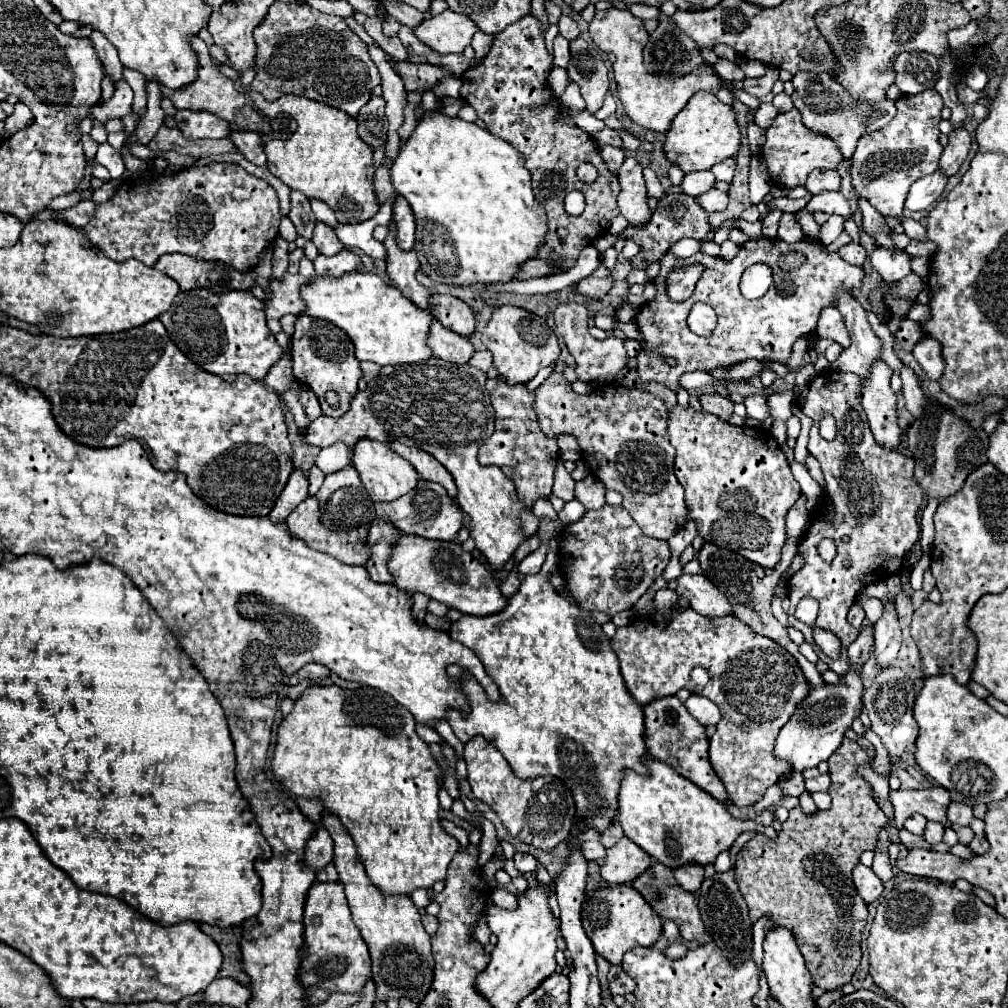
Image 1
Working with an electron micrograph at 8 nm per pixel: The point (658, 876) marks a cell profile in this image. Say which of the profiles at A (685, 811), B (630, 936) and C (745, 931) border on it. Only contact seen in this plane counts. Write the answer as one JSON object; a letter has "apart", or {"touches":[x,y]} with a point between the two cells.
{"A":{"touches":[664,864]},"B":{"touches":[646,901]},"C":{"touches":[701,918]}}

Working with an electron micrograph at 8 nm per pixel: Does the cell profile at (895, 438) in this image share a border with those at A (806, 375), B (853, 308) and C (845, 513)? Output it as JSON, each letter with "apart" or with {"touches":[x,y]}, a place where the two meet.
{"A":"apart","B":{"touches":[870,368]},"C":{"touches":[868,422]}}

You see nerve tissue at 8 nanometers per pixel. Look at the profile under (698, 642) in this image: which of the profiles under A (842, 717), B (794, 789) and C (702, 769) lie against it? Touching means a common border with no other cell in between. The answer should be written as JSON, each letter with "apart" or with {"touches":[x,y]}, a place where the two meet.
{"A":{"touches":[785,724]},"B":{"touches":[783,777]},"C":{"touches":[717,774]}}

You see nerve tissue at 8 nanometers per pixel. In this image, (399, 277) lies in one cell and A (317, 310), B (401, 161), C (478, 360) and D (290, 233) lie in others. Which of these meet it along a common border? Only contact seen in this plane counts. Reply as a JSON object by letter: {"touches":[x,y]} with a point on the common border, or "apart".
{"A":{"touches":[407,297]},"B":{"touches":[417,257]},"C":"apart","D":"apart"}

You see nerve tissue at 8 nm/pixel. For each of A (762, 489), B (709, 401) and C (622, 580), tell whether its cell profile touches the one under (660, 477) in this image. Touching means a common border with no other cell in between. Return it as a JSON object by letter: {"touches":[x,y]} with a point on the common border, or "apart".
{"A":{"touches":[673,464]},"B":"apart","C":{"touches":[640,526]}}

